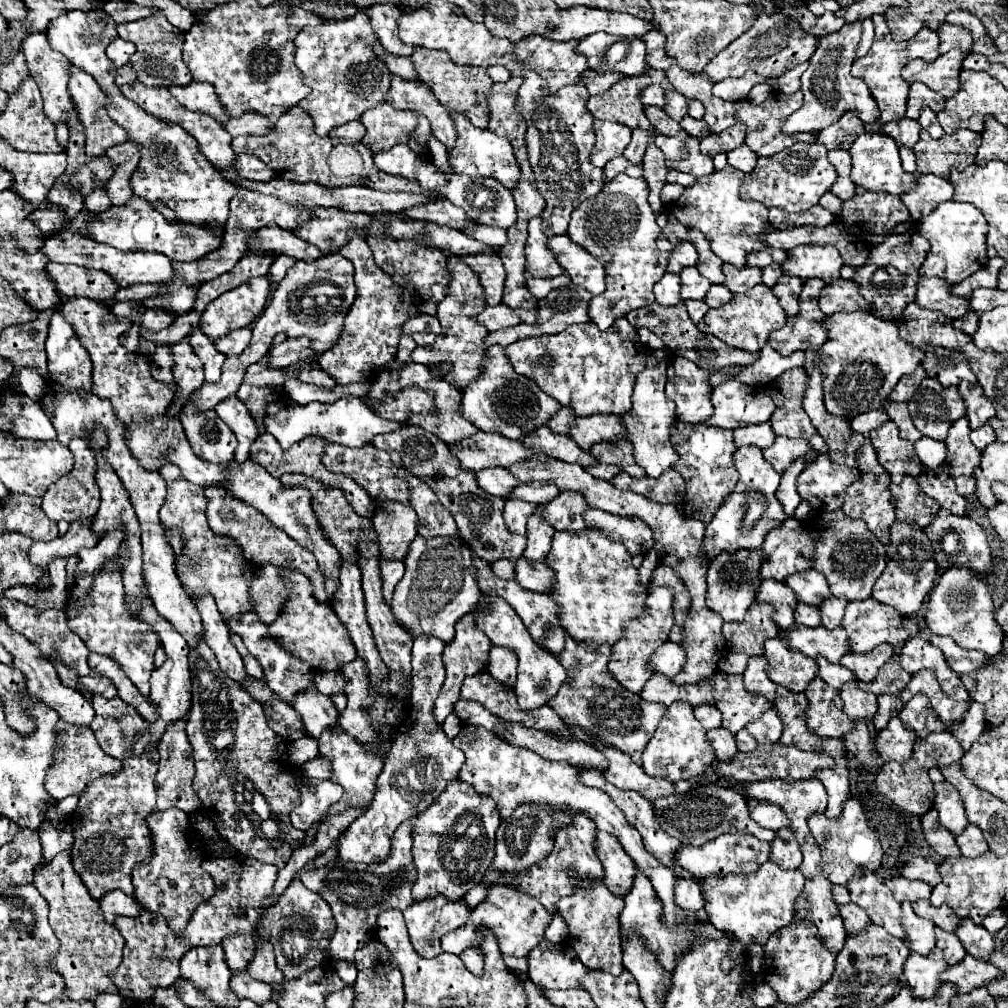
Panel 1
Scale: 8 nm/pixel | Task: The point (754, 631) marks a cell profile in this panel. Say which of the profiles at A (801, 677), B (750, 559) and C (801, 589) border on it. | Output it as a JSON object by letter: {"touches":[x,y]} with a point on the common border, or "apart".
{"A":{"touches":[765,641]},"B":{"touches":[744,616]},"C":"apart"}

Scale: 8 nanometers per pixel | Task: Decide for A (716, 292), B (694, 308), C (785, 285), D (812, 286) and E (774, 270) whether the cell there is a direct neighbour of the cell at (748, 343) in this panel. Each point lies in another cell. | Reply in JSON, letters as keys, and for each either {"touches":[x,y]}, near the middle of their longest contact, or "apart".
{"A":{"touches":[722,305]},"B":{"touches":[703,315]},"C":{"touches":[778,302]},"D":{"touches":[776,330]},"E":{"touches":[766,284]}}

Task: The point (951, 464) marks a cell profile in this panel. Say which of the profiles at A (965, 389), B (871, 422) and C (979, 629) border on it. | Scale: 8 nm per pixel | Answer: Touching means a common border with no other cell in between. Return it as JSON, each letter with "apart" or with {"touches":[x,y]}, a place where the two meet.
{"A":{"touches":[968,422]},"B":"apart","C":"apart"}

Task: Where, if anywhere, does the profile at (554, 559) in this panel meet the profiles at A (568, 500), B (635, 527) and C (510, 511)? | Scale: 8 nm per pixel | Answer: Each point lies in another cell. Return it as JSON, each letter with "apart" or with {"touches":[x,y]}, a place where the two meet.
{"A":{"touches":[571,530]},"B":{"touches":[611,540]},"C":"apart"}

